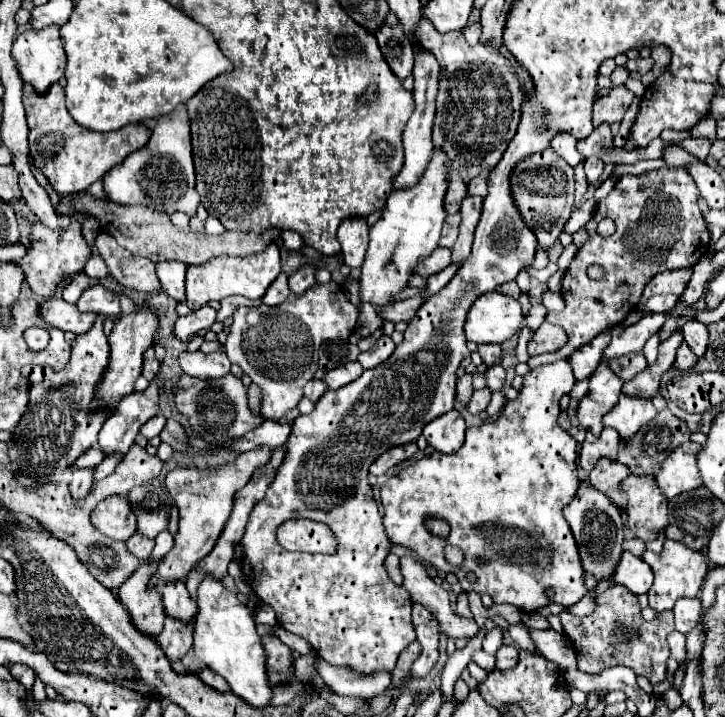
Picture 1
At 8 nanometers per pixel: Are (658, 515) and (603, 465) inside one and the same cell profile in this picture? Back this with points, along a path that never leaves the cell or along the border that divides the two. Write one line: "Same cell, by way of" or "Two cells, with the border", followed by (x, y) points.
Two cells, with the border (625, 511), (627, 499), (626, 496), (623, 496), (623, 492), (619, 490), (619, 486), (631, 474)

